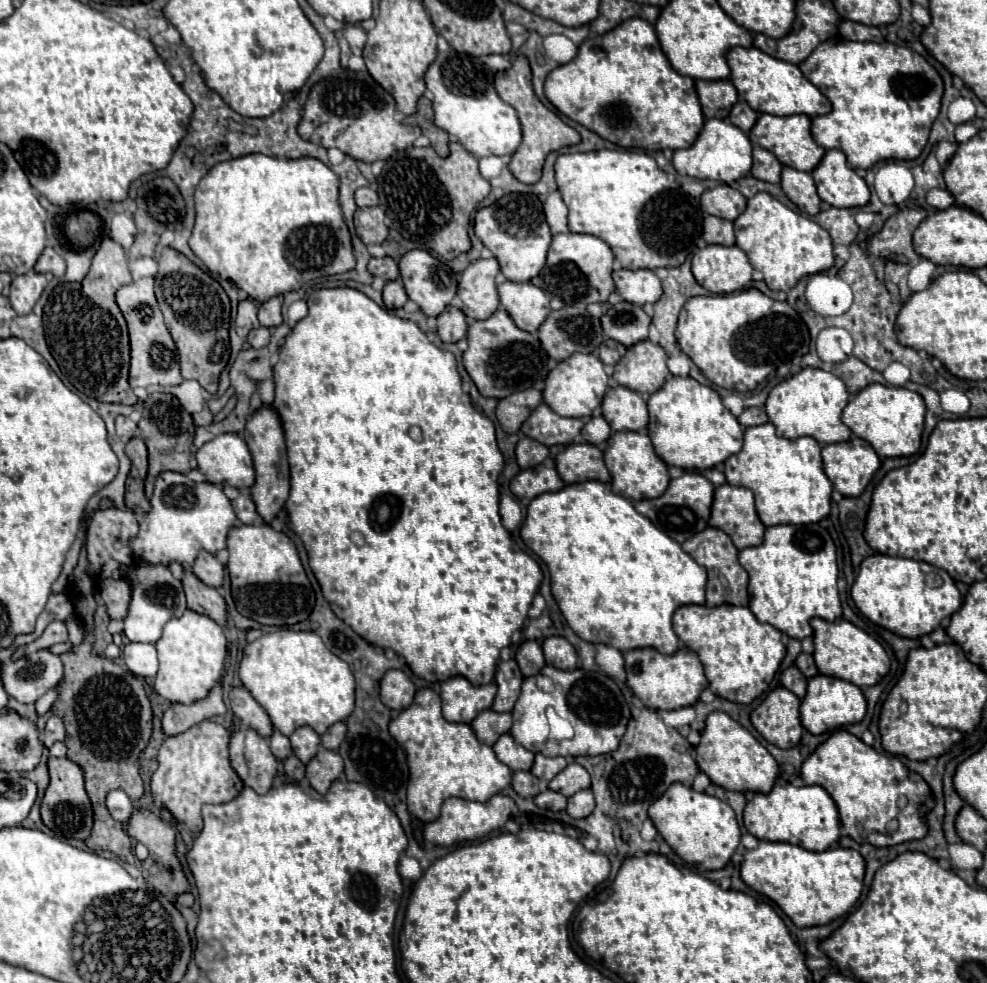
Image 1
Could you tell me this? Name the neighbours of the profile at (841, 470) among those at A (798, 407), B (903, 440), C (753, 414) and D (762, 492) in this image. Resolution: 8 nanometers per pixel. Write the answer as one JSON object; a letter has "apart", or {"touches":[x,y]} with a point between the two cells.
{"A":{"touches":[837,441]},"B":{"touches":[870,444]},"C":"apart","D":{"touches":[823,470]}}

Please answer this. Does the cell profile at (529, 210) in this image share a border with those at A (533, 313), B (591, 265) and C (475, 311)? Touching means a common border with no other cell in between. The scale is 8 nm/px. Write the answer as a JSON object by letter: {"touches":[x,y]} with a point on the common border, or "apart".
{"A":{"touches":[516,281]},"B":{"touches":[546,255]},"C":{"touches":[498,264]}}

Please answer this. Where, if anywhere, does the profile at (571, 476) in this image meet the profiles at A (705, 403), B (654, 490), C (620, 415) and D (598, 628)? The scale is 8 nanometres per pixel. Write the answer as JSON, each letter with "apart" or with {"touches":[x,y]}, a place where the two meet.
{"A":"apart","B":{"touches":[605,465]},"C":"apart","D":{"touches":[588,479]}}

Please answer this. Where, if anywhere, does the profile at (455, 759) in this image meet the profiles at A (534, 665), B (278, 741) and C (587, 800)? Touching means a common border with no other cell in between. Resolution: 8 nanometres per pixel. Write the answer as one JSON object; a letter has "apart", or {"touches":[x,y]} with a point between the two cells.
{"A":"apart","B":"apart","C":"apart"}

